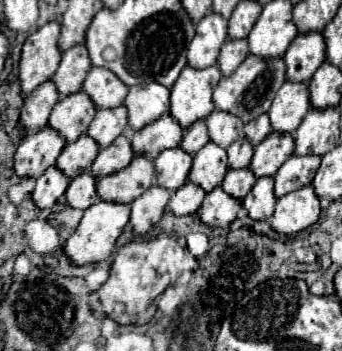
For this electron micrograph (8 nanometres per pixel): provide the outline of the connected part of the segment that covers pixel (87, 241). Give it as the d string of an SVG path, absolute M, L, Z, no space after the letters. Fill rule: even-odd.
M100 201L92 207L88 207L82 215L80 225L76 227L76 231L68 237L68 241L64 243L64 255L74 263L74 265L88 265L88 263L98 263L104 261L106 257L110 257L116 239L120 237L124 225L128 223L130 217L130 209L128 205L120 205L120 203L110 203L110 201Z

